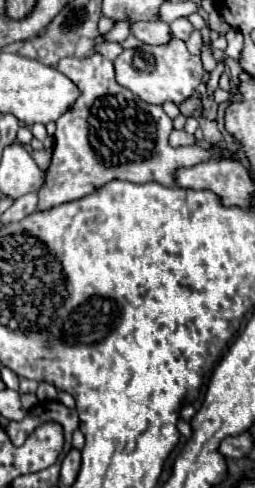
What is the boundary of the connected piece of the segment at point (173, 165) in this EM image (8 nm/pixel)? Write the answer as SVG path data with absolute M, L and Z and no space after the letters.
M93 53L87 59L63 57L57 69L77 85L79 97L57 119L53 161L39 191L39 211L81 199L113 179L175 185L175 171L179 167L193 167L211 157L225 155L219 149L201 149L197 145L171 147L167 137L173 131L173 123L163 107L145 103L129 89L117 85L113 63L101 53Z

